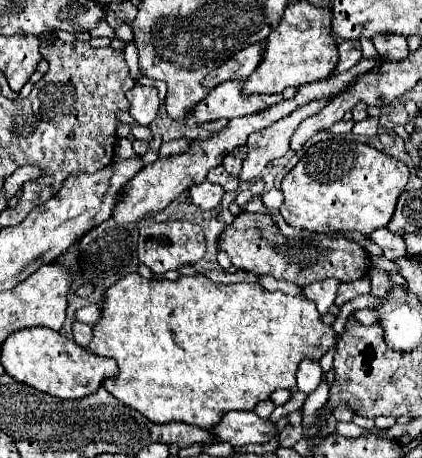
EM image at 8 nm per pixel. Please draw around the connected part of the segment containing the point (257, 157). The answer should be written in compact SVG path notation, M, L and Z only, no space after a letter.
M315 100L309 102L307 106L301 106L299 110L295 110L295 114L289 114L287 118L281 118L279 122L275 122L275 126L269 126L267 130L261 130L259 134L251 134L249 142L247 142L247 158L243 160L243 168L239 172L239 182L249 182L255 176L259 176L263 172L263 168L275 160L281 158L285 152L289 152L289 142L291 142L291 134L297 130L297 126L317 114L329 100Z

